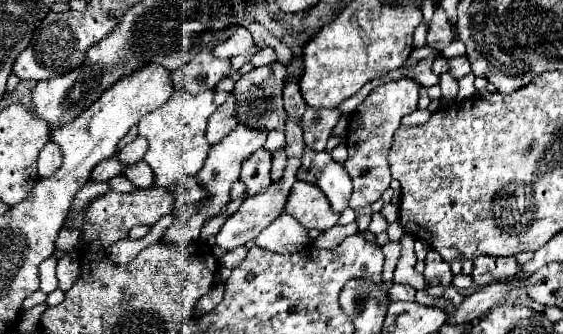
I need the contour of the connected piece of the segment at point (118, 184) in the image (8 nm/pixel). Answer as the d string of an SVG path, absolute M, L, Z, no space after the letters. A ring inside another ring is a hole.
M118 175L118 177L110 179L108 185L110 185L112 191L118 191L118 193L130 193L130 191L136 189L136 187L126 179L126 175Z

